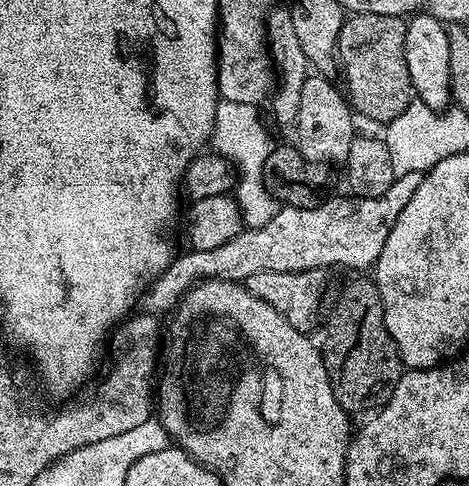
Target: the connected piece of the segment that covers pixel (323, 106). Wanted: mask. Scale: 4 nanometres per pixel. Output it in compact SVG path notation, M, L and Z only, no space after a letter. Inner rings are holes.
M309 76L302 84L294 129L295 141L301 156L309 162L329 164L328 162L347 163L350 144L358 137L358 130L352 123L354 111L341 87L332 83L328 76Z

